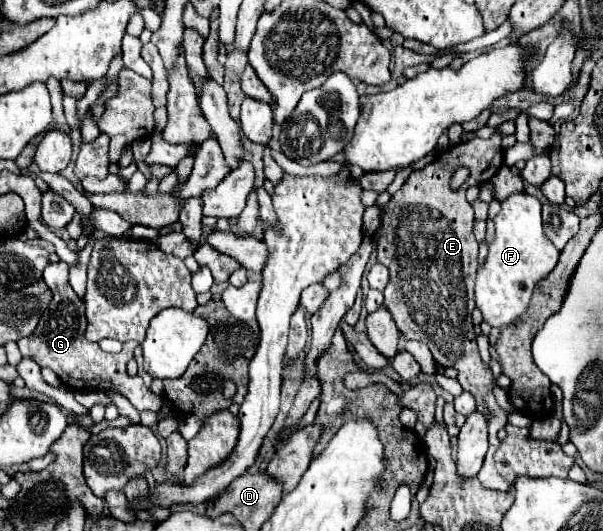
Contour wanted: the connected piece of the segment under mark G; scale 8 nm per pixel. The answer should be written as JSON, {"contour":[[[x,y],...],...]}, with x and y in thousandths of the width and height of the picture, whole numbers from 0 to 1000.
{"contour":[[[109,493],[80,497],[73,508],[73,531],[86,550],[86,573],[80,576],[76,591],[70,591],[56,629],[30,640],[36,670],[53,674],[70,693],[90,697],[103,716],[103,723],[119,734],[136,734],[136,731],[196,734],[222,761],[229,776],[239,776],[239,772],[262,776],[269,768],[269,750],[252,742],[239,727],[232,708],[216,708],[209,701],[209,682],[222,674],[222,655],[229,648],[209,644],[196,667],[179,667],[163,648],[146,644],[139,637],[139,621],[146,610],[139,595],[139,565],[113,535],[113,497]]]}

